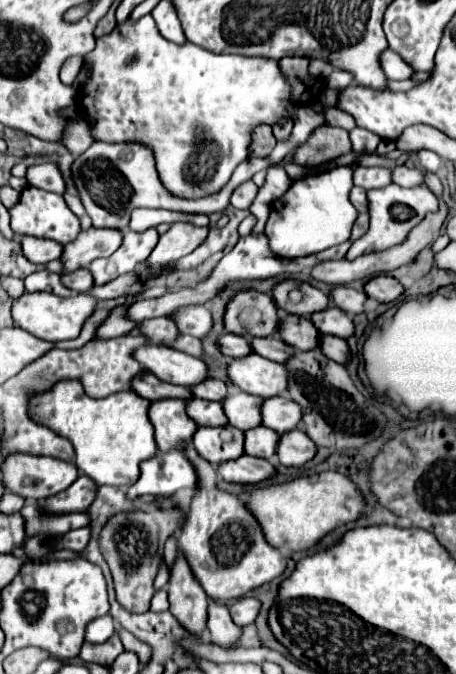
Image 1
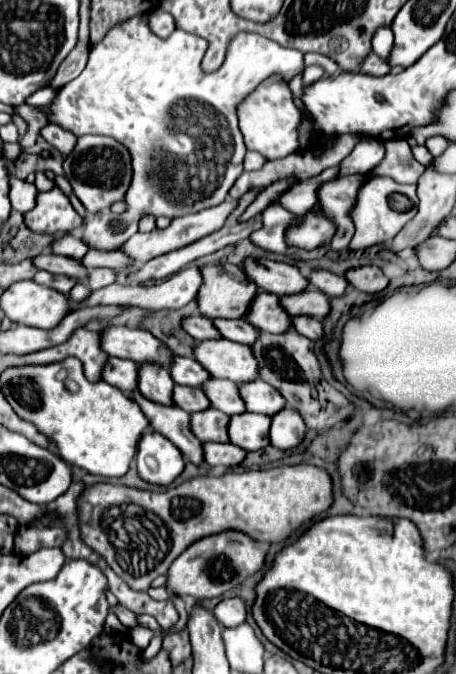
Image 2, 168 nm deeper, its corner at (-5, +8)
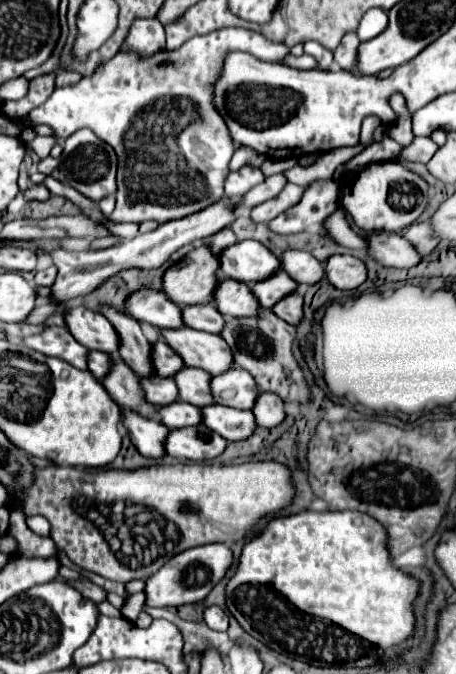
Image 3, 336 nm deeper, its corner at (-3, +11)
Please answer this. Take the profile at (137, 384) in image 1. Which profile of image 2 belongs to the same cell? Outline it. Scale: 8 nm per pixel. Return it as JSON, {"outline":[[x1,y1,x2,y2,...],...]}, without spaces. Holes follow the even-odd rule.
{"outline":[[109,357,107,365,103,367,101,379,121,389,123,393,133,393,137,389,137,363,129,363,129,359]]}

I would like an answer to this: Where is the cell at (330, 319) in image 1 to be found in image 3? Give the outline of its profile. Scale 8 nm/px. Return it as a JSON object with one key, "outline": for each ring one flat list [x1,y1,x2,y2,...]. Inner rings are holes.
{"outline":[[279,270,275,276,271,276,271,280,251,286,251,290,255,292,255,296,263,308,273,308,285,296,297,292,297,288,299,288,299,284,295,280,291,280,291,276,287,276,285,270]]}

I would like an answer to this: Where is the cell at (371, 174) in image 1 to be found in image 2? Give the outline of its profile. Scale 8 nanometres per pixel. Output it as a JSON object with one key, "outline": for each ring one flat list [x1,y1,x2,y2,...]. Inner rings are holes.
{"outline":[[405,139,385,141,385,159,373,169,373,175,389,175,399,183,417,183,425,167,411,155,411,147]]}

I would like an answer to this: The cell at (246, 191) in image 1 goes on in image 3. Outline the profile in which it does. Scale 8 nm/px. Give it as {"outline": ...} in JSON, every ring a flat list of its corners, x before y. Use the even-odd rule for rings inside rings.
{"outline":[[243,166,237,172,231,172,227,182,225,182,225,194,231,200,237,200,239,196,243,196,245,192,249,192,253,186,261,184,265,180,265,174,259,168,253,166]]}

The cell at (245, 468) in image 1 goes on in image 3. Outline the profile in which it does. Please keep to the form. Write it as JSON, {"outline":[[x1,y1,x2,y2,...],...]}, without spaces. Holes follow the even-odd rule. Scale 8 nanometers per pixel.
{"outline":[[199,424,199,428,181,428,167,436,167,454,181,460,211,460,223,454,225,448,227,440,203,424]]}

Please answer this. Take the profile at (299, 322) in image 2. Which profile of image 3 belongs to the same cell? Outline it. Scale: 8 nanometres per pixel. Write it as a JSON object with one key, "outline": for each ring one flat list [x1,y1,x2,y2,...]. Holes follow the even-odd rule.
{"outline":[[299,292,283,298,279,304,275,304,275,314,281,320,287,320,287,324,297,326,303,320,303,296]]}

